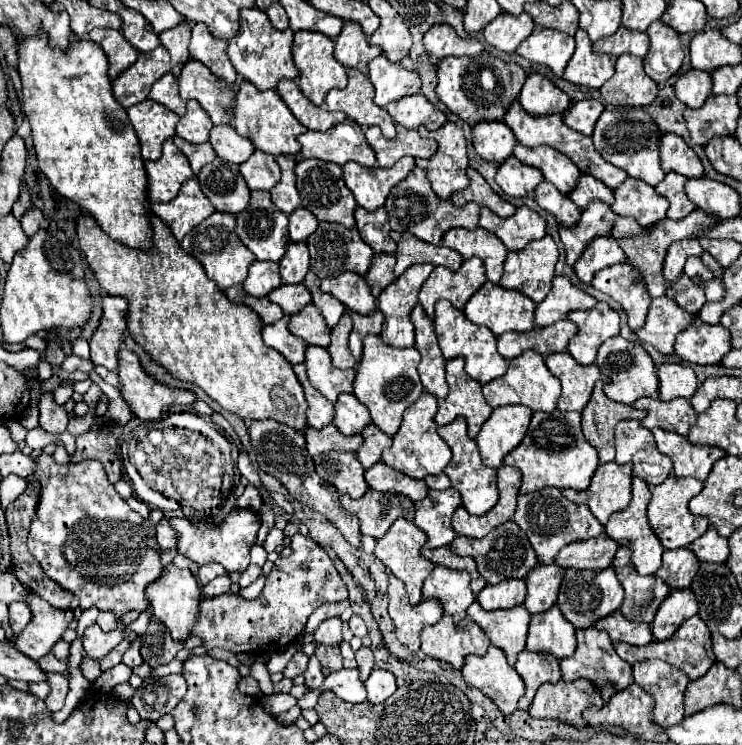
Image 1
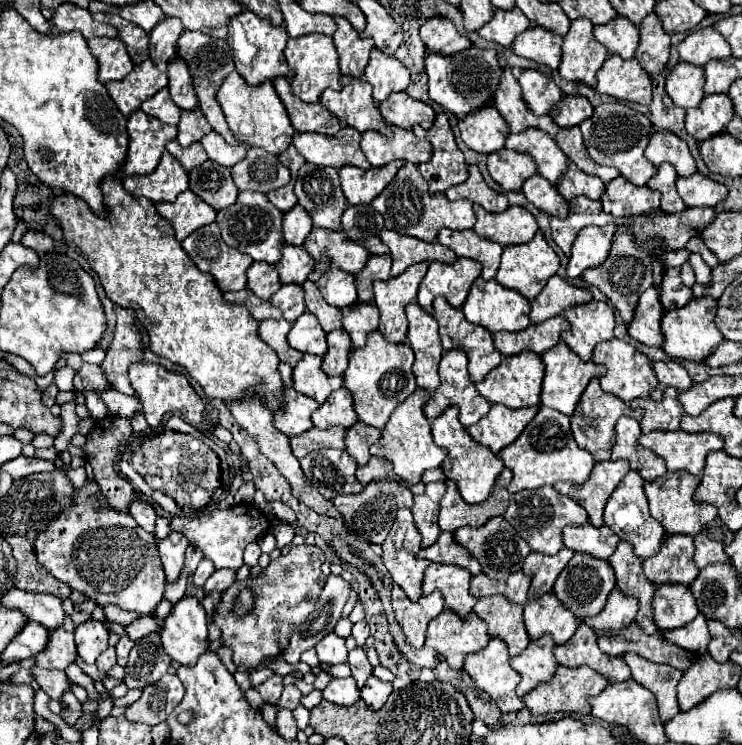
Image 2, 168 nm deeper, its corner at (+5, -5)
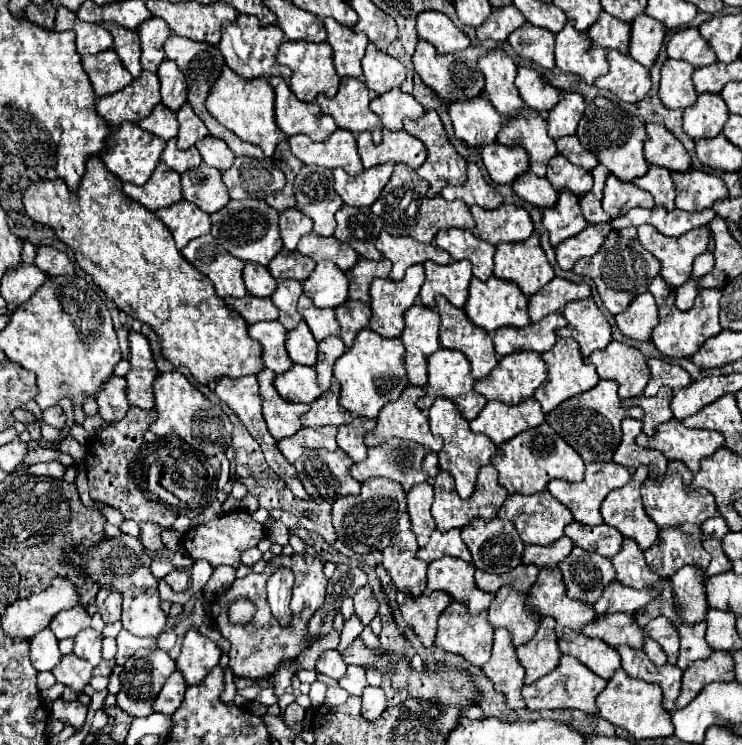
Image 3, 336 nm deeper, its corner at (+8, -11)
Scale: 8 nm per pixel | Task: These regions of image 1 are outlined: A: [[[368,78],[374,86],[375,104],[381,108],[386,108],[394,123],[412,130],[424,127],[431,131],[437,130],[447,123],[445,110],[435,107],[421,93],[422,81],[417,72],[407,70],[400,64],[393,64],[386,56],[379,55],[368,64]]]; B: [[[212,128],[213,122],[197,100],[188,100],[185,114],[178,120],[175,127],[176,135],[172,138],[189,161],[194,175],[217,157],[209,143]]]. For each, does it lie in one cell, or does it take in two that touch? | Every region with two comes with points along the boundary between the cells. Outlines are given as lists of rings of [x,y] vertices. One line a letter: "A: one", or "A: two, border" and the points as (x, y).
A: two, border (420, 93), (405, 95), (391, 101), (385, 107)
B: two, border (175, 135), (190, 143), (208, 142)

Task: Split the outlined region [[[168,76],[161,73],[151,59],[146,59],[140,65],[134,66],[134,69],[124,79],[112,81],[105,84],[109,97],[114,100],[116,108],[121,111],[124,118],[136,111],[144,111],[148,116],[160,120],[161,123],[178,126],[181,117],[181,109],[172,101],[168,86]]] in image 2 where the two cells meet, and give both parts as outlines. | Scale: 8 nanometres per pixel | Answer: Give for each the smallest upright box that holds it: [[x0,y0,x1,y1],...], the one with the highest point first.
[[105,58,168,118],[140,88,181,126]]

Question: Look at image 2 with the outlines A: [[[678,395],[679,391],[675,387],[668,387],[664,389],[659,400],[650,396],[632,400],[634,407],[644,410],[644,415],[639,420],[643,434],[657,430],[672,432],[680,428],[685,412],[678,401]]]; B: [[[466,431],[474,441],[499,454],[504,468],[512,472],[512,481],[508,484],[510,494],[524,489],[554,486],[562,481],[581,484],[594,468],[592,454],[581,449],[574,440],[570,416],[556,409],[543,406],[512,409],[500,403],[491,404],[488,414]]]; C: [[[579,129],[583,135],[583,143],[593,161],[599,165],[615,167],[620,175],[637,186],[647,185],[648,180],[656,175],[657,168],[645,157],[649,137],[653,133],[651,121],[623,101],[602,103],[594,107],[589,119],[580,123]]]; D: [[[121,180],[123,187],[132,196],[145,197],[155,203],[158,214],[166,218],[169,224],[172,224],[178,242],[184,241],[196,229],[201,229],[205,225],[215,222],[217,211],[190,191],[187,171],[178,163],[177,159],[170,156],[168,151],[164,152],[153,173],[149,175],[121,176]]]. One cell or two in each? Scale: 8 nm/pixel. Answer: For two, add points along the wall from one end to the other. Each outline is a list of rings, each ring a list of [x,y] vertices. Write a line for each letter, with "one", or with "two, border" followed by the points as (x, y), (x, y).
A: one
B: two, border (540, 406), (517, 437), (504, 446), (499, 453)
C: one
D: two, border (188, 189), (181, 192), (171, 202), (161, 201), (155, 204)

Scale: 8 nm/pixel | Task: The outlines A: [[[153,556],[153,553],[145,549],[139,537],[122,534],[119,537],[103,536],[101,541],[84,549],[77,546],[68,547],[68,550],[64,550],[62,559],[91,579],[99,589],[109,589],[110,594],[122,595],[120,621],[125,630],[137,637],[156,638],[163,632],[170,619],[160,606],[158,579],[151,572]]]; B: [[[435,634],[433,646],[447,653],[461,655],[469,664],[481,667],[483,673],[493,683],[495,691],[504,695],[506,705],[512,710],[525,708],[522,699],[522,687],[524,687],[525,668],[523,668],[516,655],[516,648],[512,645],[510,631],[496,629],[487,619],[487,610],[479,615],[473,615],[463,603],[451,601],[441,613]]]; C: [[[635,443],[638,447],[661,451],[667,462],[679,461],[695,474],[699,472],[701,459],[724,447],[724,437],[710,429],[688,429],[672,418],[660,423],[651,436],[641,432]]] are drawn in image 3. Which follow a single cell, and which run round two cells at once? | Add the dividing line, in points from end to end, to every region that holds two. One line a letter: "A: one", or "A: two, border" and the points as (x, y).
A: one
B: two, border (495, 630), (493, 632), (490, 656), (480, 666)
C: one

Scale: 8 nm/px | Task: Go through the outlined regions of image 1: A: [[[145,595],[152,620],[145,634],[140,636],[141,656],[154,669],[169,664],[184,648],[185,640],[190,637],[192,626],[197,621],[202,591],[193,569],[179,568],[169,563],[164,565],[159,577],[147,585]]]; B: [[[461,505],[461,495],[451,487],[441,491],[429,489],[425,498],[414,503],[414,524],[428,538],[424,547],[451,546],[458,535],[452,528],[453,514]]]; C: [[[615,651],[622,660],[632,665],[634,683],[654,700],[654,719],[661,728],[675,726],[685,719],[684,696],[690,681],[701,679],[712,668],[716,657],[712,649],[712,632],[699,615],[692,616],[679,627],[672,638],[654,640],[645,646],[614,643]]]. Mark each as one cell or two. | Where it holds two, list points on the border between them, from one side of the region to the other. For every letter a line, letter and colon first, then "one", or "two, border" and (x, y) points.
A: two, border (152, 618), (160, 621), (175, 639), (182, 639), (184, 641)
B: one
C: two, border (632, 665), (645, 659), (661, 659), (678, 667), (690, 680)

